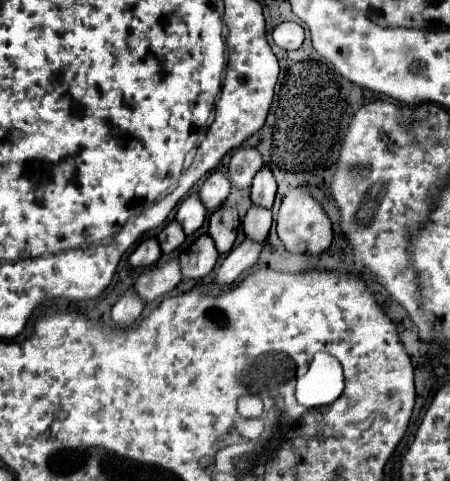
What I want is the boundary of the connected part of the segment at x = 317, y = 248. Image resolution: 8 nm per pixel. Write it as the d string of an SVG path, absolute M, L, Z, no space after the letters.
M296 188L292 192L286 194L286 198L282 200L280 212L278 212L278 220L276 220L276 230L278 236L284 244L284 248L292 254L312 254L318 256L322 252L326 252L332 244L332 222L326 216L326 212L322 210L322 206L302 188Z

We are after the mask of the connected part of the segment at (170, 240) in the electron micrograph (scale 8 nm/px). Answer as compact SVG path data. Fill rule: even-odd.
M174 220L174 222L170 222L164 230L160 230L160 234L158 234L158 244L160 244L160 250L164 252L164 254L170 254L170 252L174 252L180 244L184 242L184 230L182 230L182 226Z

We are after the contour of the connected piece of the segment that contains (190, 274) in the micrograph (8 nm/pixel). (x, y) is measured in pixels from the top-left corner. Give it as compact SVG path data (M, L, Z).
M206 234L206 236L200 236L188 250L184 250L178 260L180 260L182 278L196 280L196 278L204 278L206 274L212 272L216 260L218 260L218 250L216 250L212 238Z

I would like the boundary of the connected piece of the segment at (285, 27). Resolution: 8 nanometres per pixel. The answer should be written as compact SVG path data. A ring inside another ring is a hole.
M282 22L274 28L272 38L284 50L298 50L304 42L304 28L296 22Z

